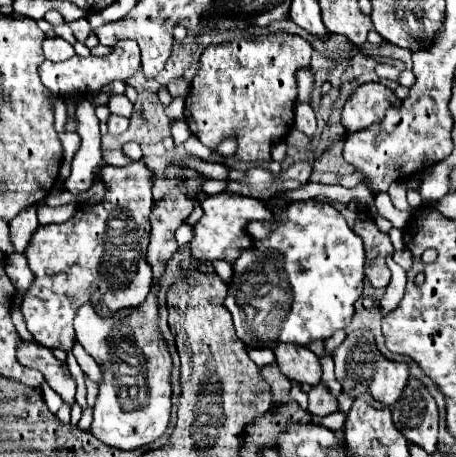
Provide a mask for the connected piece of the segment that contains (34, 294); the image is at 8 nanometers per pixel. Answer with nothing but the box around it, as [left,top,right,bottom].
[21,162,153,350]

